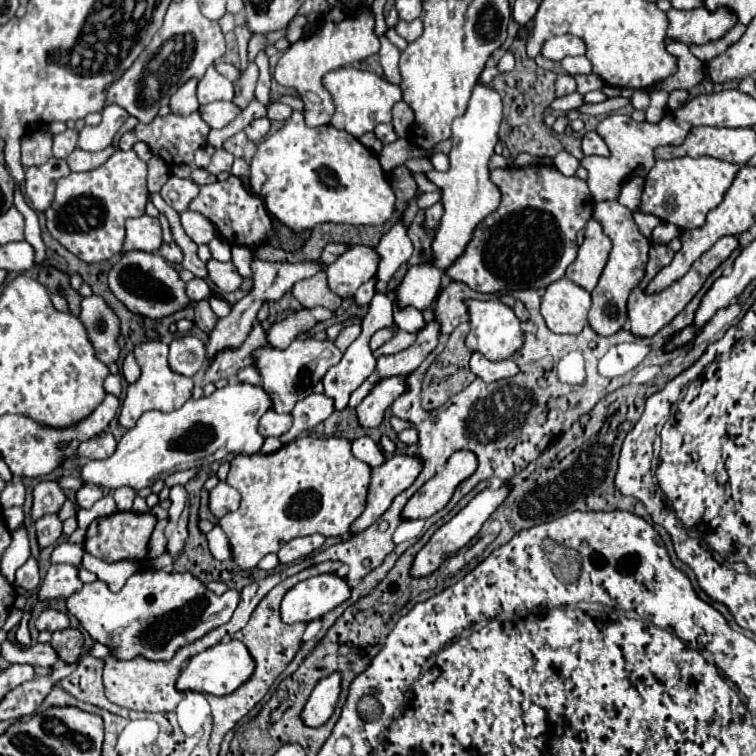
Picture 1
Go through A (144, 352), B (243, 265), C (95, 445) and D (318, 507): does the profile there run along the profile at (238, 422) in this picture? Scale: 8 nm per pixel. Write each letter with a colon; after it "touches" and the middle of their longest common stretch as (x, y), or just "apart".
A: touches (159, 411)
B: apart
C: touches (107, 456)
D: touches (246, 453)

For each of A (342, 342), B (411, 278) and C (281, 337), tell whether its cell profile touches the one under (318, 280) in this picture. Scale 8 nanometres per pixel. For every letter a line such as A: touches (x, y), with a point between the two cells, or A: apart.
A: apart
B: apart
C: touches (319, 305)

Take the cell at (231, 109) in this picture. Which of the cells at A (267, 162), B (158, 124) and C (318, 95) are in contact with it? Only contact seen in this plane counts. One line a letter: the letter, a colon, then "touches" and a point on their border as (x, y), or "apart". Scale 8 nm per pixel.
A: apart
B: touches (204, 119)
C: apart

